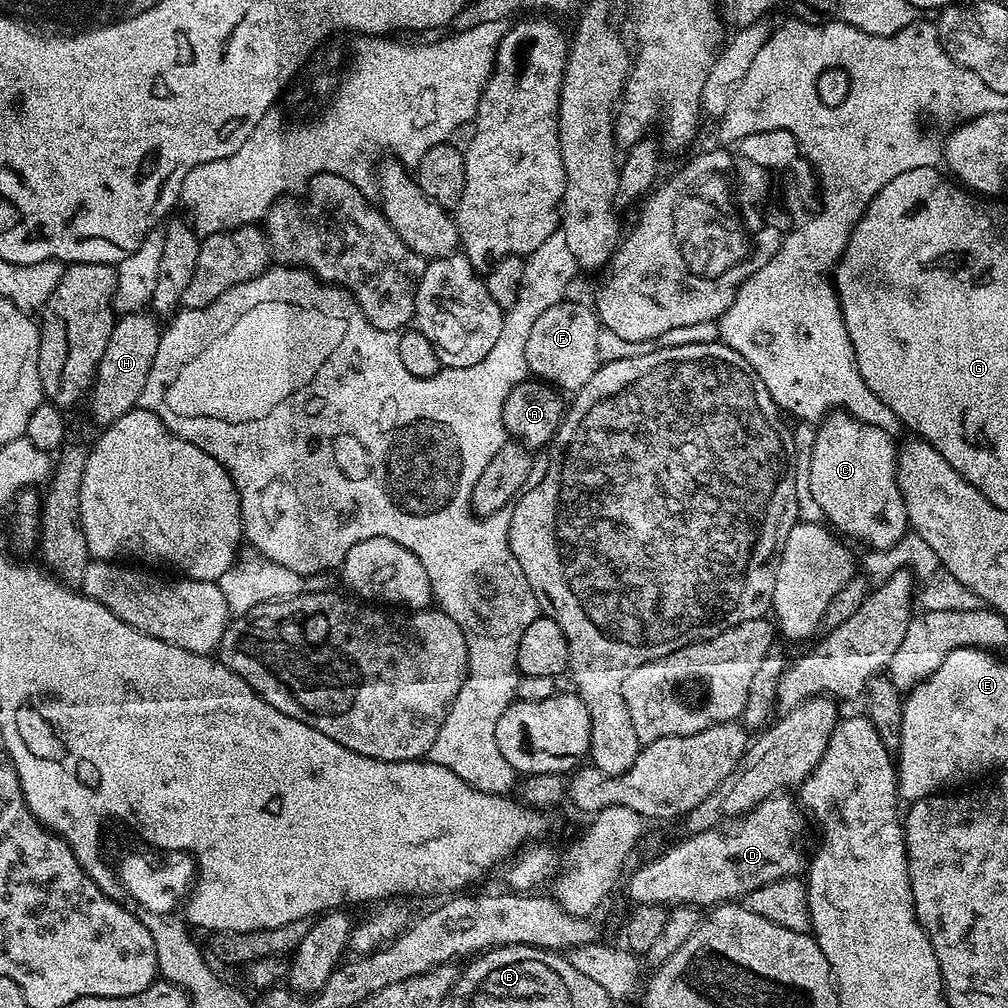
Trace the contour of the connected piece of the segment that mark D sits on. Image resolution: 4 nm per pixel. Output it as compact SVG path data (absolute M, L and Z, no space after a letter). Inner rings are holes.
M791 795L771 796L746 815L729 819L723 826L685 835L685 840L642 865L629 878L631 903L690 904L708 910L717 904L739 901L749 892L775 880L799 877L806 868L806 852L804 856L804 848L800 845L806 816L801 805L788 796Z

